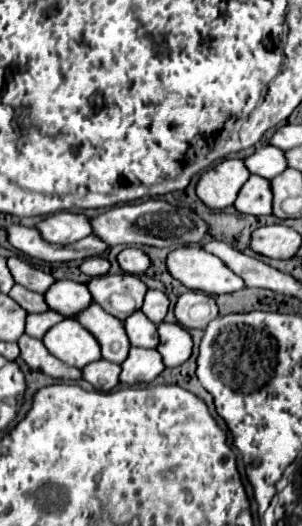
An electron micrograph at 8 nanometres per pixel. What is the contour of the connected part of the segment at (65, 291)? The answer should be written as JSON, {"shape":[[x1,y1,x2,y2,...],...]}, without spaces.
{"shape":[[72,280,54,282,54,286,44,294,44,298,52,310,60,312,66,318,78,316,78,312,86,310,92,304,92,296,86,284,78,284]]}

